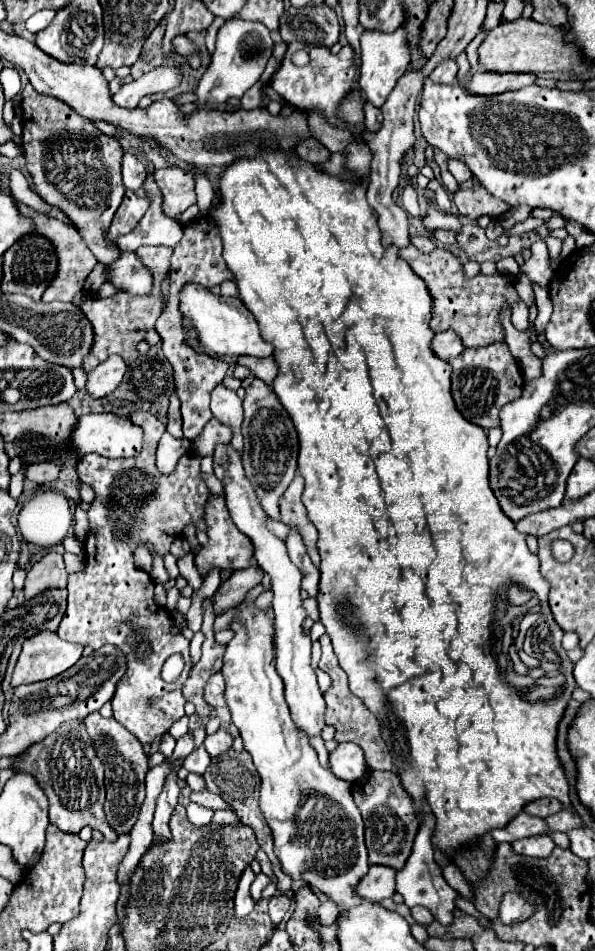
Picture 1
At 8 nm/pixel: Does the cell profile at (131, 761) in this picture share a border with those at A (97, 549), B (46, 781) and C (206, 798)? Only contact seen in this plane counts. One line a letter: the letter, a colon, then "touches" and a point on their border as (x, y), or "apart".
A: touches (128, 730)
B: touches (104, 777)
C: apart

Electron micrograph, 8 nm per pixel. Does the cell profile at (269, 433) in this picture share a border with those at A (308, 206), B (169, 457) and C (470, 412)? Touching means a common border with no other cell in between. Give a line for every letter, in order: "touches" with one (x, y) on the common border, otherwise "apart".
A: touches (292, 422)
B: apart
C: apart

